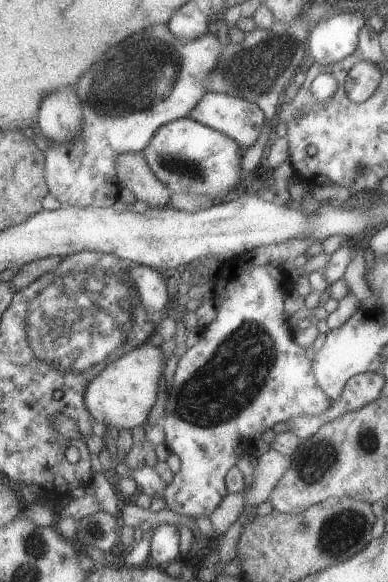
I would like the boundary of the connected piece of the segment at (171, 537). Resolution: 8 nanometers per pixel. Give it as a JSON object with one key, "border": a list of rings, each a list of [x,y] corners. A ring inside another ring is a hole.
{"border":[[[154,524],[149,540],[148,562],[164,564],[179,560],[178,528],[176,525]]]}

